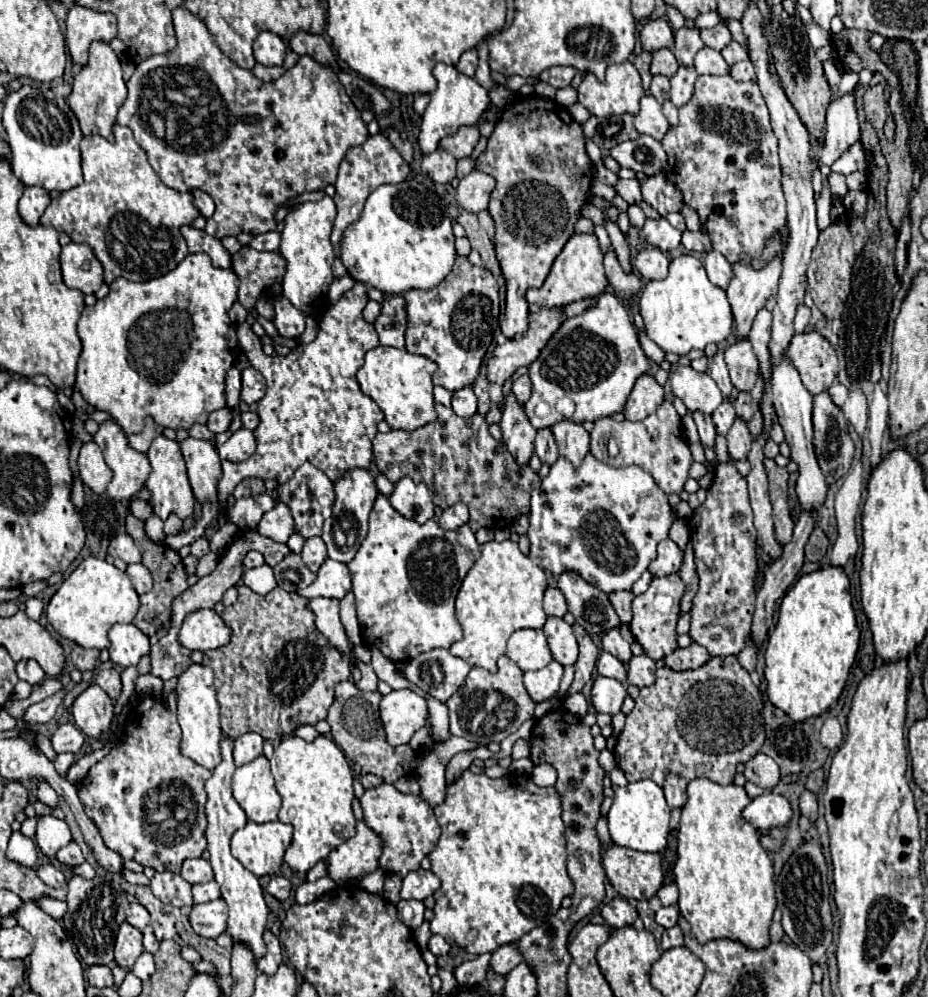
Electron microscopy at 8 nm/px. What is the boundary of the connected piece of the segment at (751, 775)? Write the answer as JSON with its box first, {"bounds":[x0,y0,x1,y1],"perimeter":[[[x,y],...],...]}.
{"bounds":[744,752,780,790],"perimeter":[[[760,752],[744,764],[744,776],[756,786],[764,790],[772,790],[780,780],[780,770],[778,770],[778,764],[770,756]]]}

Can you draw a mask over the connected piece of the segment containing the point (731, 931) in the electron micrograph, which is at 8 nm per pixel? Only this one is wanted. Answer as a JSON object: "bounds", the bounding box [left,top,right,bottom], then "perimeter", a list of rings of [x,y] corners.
{"bounds":[674,778,776,950],"perimeter":[[[696,778],[688,784],[688,802],[682,808],[678,828],[678,860],[674,864],[676,884],[680,888],[678,908],[690,922],[692,934],[700,944],[718,938],[738,940],[750,950],[762,950],[770,944],[770,924],[776,910],[774,896],[774,868],[770,854],[760,846],[756,828],[742,818],[742,808],[750,802],[742,786],[720,786],[708,778]]]}

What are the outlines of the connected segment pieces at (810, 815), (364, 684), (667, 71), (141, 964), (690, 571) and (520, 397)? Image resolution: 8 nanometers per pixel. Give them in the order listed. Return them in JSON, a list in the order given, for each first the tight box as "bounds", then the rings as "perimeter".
[{"bounds":[800,790,818,826],"perimeter":[[[804,790],[802,796],[800,796],[800,812],[802,812],[802,816],[806,816],[810,820],[812,826],[816,824],[818,804],[816,804],[816,796],[812,792],[808,792],[808,790]]]},{"bounds":[356,662,378,690],"perimeter":[[[358,662],[358,668],[360,668],[360,672],[362,672],[362,678],[360,678],[360,682],[356,682],[356,686],[360,688],[360,690],[376,690],[376,684],[378,684],[378,678],[376,678],[376,674],[374,674],[374,670],[370,668],[370,664],[362,664],[362,662]]]},{"bounds":[650,48,678,78],"perimeter":[[[662,48],[662,50],[652,54],[652,68],[650,68],[650,72],[654,76],[656,74],[664,74],[664,76],[670,78],[670,76],[674,76],[676,70],[678,70],[678,62],[676,62],[676,56],[670,50]]]},{"bounds":[132,952,154,981],"perimeter":[[[142,952],[142,956],[136,960],[132,974],[137,976],[142,981],[147,980],[154,974],[154,956],[150,952]]]},{"bounds":[680,544,698,616],"perimeter":[[[688,544],[686,552],[684,552],[684,562],[680,568],[680,578],[686,584],[686,592],[682,596],[682,604],[680,604],[680,616],[686,614],[692,608],[692,598],[698,592],[698,576],[696,576],[696,564],[694,564],[694,552],[692,546]]]},{"bounds":[512,374,532,404],"perimeter":[[[528,374],[520,376],[520,378],[512,384],[512,394],[516,396],[518,404],[524,404],[524,402],[530,398],[530,392],[532,392],[532,386],[530,386],[530,378],[528,378]]]}]

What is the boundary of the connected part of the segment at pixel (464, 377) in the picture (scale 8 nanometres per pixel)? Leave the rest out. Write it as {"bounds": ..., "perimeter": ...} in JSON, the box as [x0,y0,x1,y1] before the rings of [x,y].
{"bounds":[402,256,498,392],"perimeter":[[[456,256],[452,272],[434,288],[410,290],[402,294],[408,304],[408,330],[406,330],[406,350],[412,354],[424,354],[438,364],[434,374],[434,384],[450,392],[472,386],[478,378],[480,364],[492,342],[494,328],[498,328],[498,284],[494,276],[480,266],[472,266],[466,256]]]}

